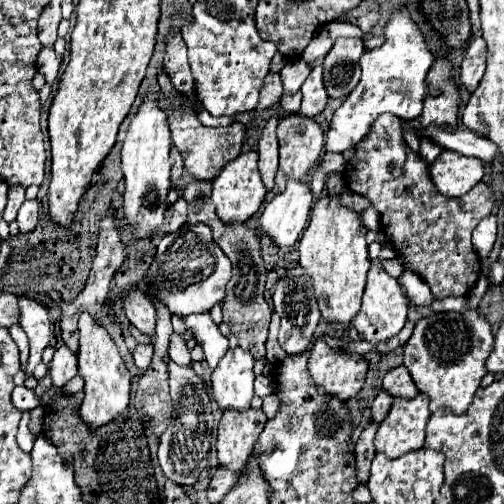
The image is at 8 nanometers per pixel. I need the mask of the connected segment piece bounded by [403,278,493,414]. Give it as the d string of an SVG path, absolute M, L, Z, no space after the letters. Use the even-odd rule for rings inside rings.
M481 278L477 294L471 294L471 300L467 304L469 310L465 314L435 312L427 318L421 318L405 344L405 368L409 370L419 392L431 398L431 412L437 412L439 408L451 408L455 414L463 414L473 400L481 378L487 374L485 360L493 350L493 334L491 326L477 312L477 306L485 292L487 282L485 278Z

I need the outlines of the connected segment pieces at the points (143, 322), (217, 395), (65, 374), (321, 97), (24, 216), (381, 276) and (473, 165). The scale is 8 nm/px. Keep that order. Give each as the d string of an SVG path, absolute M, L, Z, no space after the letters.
M137 288L129 290L125 296L125 316L129 318L129 322L143 334L153 336L155 334L155 324L157 324L157 312L155 306L151 304L151 300Z
M229 348L211 374L211 394L221 410L243 412L253 398L253 356L245 350Z
M61 346L59 350L55 350L55 356L51 360L49 376L53 380L53 386L63 388L65 382L71 380L75 374L77 374L77 358L67 346Z
M315 64L311 68L311 74L307 76L307 80L301 86L303 92L303 102L301 102L301 114L307 118L313 118L317 114L323 112L329 96L325 92L323 86L323 66Z
M25 200L23 206L19 208L19 214L17 214L17 224L19 224L19 230L21 232L31 232L35 226L37 226L37 202L35 200Z
M373 266L367 274L367 286L363 292L363 302L361 302L361 312L355 316L355 320L351 322L355 326L355 330L359 332L359 336L371 344L379 344L385 342L389 338L393 338L395 334L399 334L399 330L405 326L407 322L407 310L409 310L409 300L403 294L403 288L399 286L399 282L395 278L391 278L381 266Z
M445 150L431 164L431 178L441 194L463 196L483 178L483 162Z

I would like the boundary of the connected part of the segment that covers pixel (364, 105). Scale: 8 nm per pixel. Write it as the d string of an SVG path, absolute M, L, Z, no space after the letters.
M407 6L391 10L383 36L385 42L379 48L363 52L363 76L347 100L335 110L329 130L325 132L325 152L343 152L359 144L359 140L363 140L371 130L371 124L385 112L395 114L401 120L415 120L421 114L423 96L427 94L425 76L433 64L433 54Z

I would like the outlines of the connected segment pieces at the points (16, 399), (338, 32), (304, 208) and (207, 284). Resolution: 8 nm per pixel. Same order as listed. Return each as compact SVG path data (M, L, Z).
M15 386L13 389L13 406L23 410L33 410L39 404L39 400L35 398L35 392L25 388L25 386Z
M333 20L333 22L329 22L327 24L327 32L329 32L331 40L337 40L341 36L347 36L347 38L351 38L351 36L359 36L361 38L363 36L363 32L361 32L359 26L349 24L345 20Z
M289 180L285 192L277 194L259 216L259 236L267 236L277 248L293 246L303 234L309 210L311 210L311 190L301 180Z
M185 224L181 232L169 232L161 238L149 270L143 276L147 296L163 302L171 314L189 316L209 312L225 296L225 284L231 278L231 262L211 238L211 228L205 224Z

